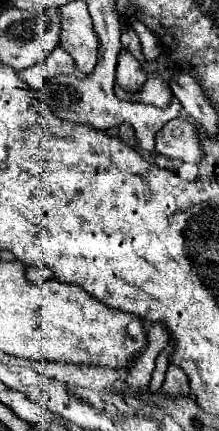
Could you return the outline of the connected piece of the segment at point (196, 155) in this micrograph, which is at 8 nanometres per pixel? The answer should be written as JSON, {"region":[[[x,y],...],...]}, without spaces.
{"region":[[[170,120],[156,136],[156,152],[182,162],[200,160],[200,132],[186,120]]]}

